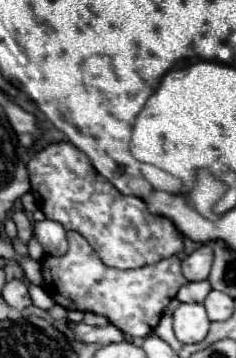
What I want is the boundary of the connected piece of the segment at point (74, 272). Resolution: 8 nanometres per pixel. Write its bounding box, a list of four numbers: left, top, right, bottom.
[42,231,188,337]

